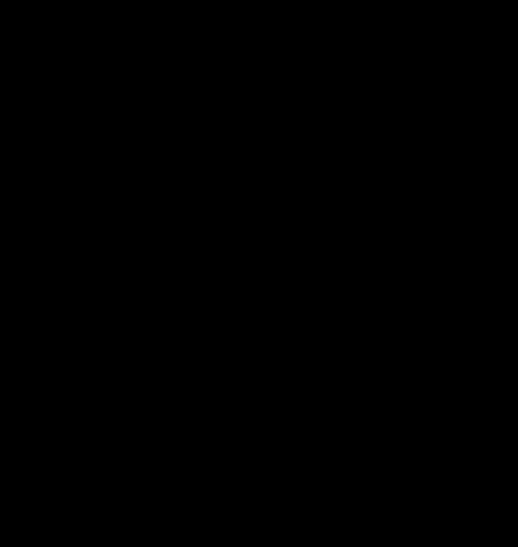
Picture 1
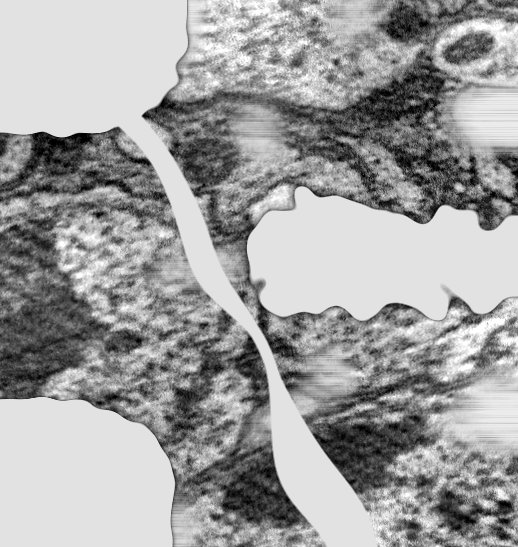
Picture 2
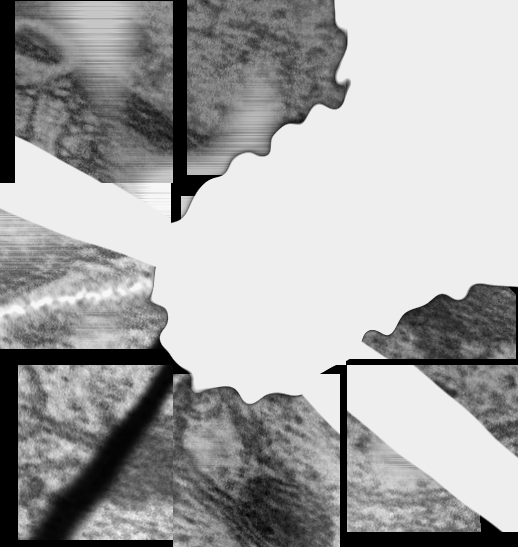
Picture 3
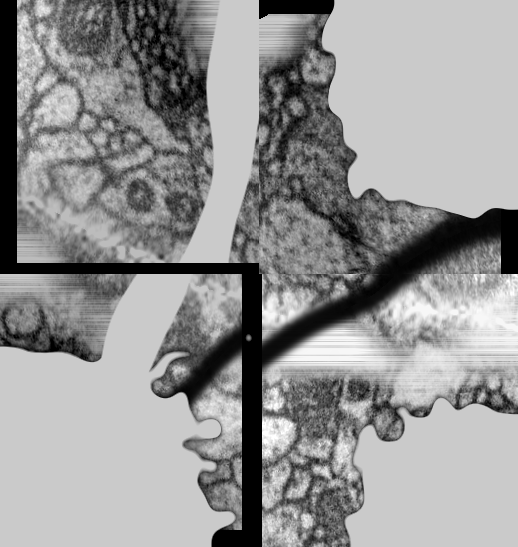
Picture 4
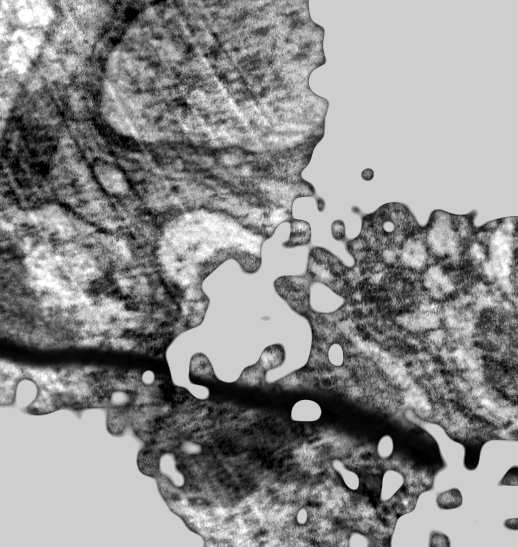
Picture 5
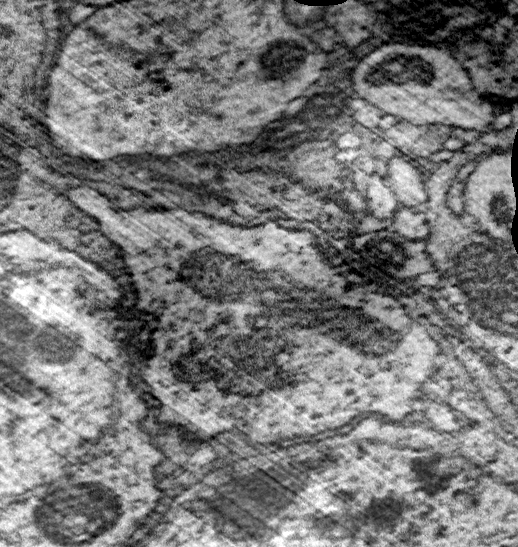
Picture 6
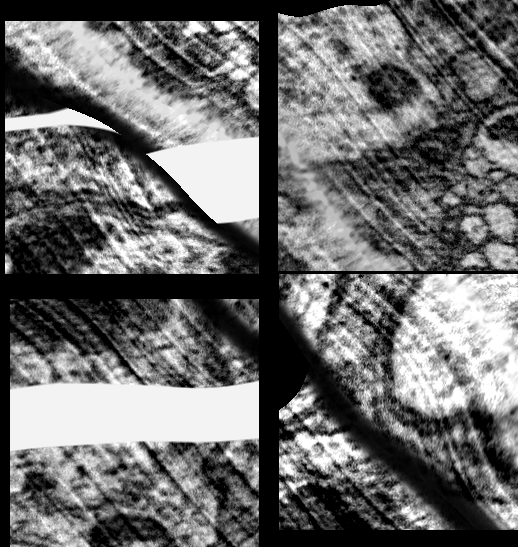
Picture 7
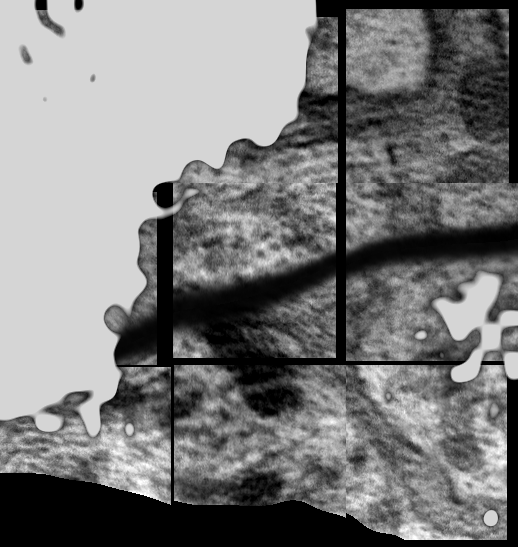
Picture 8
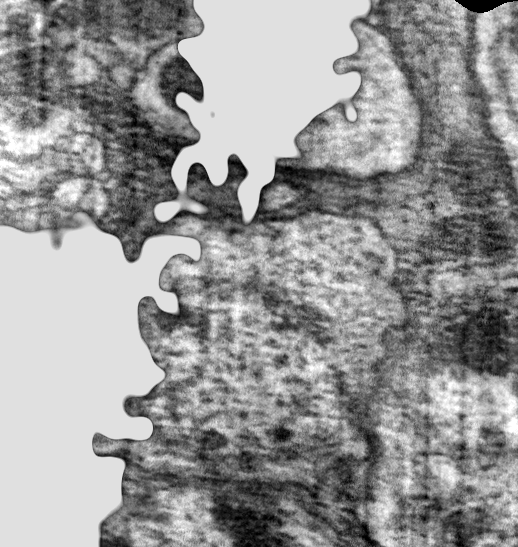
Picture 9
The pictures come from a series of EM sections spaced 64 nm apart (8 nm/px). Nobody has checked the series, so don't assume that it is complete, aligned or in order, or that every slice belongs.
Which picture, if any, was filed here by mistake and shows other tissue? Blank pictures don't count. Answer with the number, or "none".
4

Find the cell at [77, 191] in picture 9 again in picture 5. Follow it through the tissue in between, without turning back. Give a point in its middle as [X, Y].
[441, 237]

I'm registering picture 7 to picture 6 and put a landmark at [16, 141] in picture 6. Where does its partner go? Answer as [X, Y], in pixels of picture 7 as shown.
[356, 372]

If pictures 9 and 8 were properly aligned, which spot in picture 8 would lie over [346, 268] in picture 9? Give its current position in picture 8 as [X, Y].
[367, 183]

